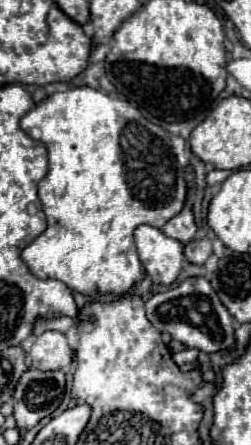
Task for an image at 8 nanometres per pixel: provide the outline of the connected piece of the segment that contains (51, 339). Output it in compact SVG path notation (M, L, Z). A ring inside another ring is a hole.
M47 330L41 336L34 338L31 348L31 368L37 370L63 370L73 362L73 352L67 344L63 332Z

